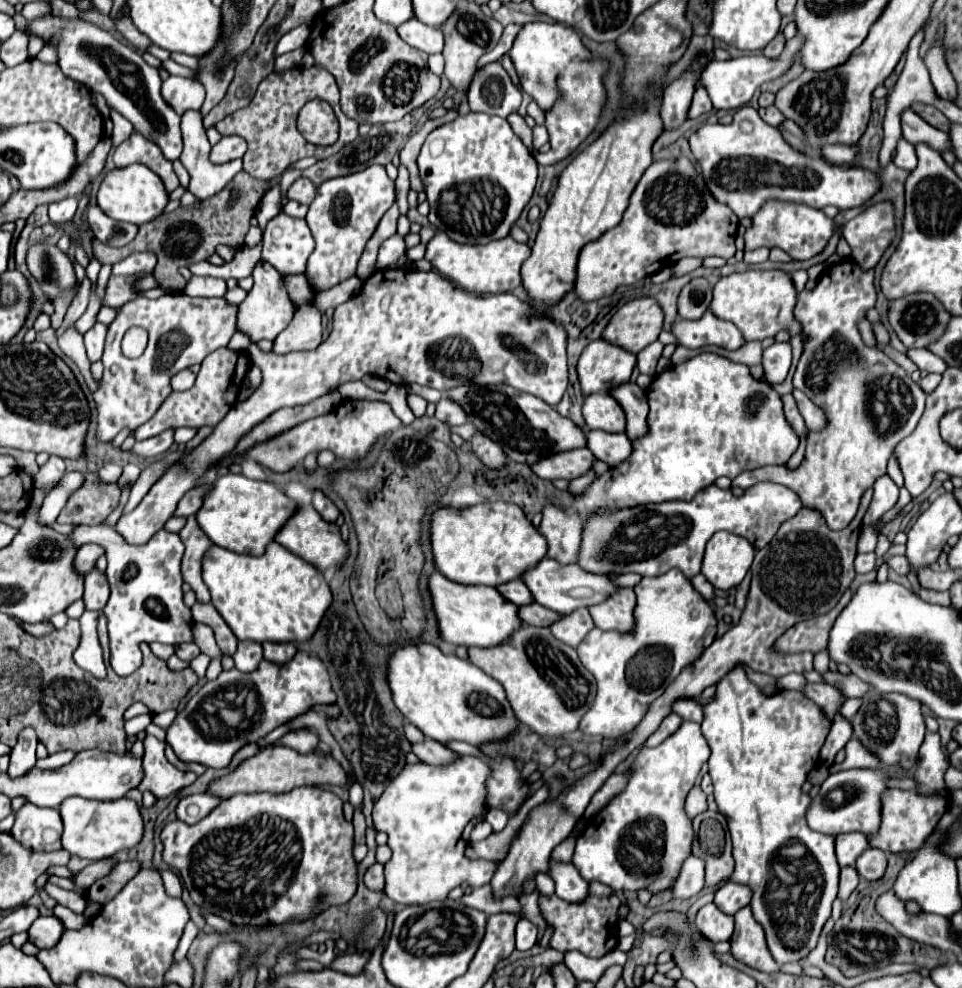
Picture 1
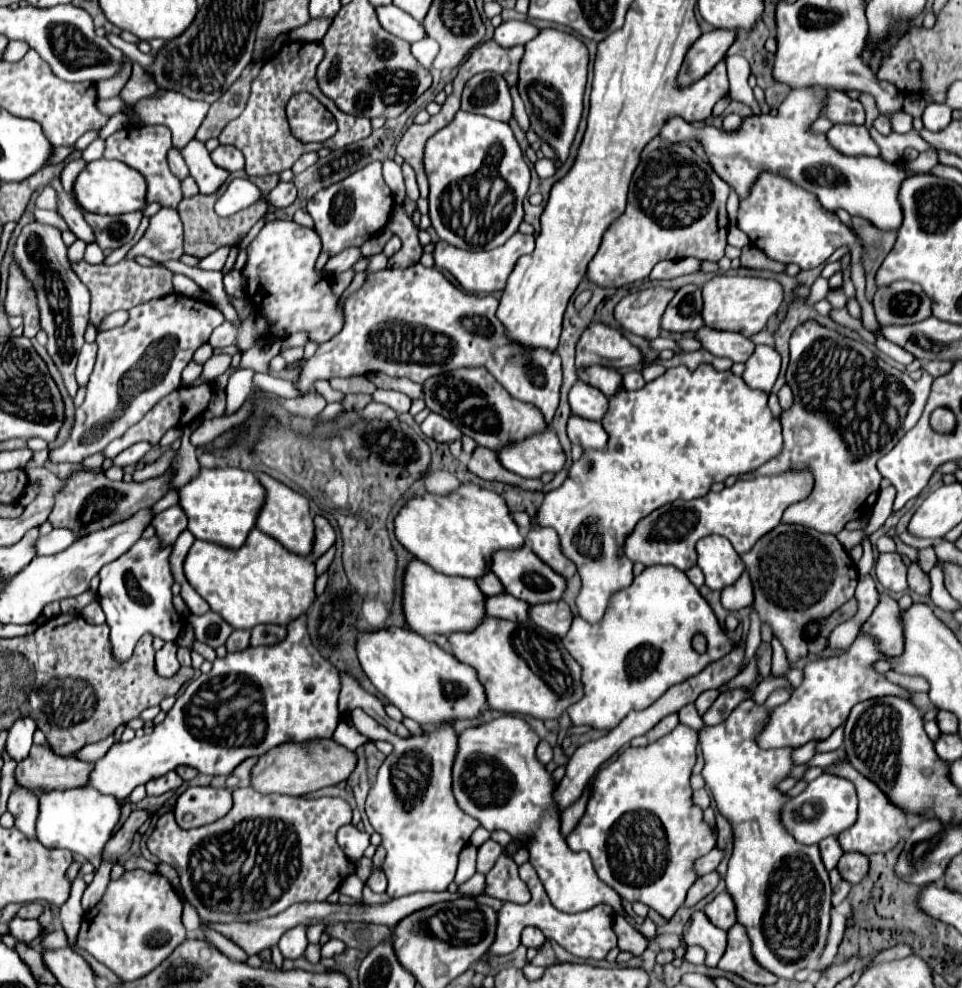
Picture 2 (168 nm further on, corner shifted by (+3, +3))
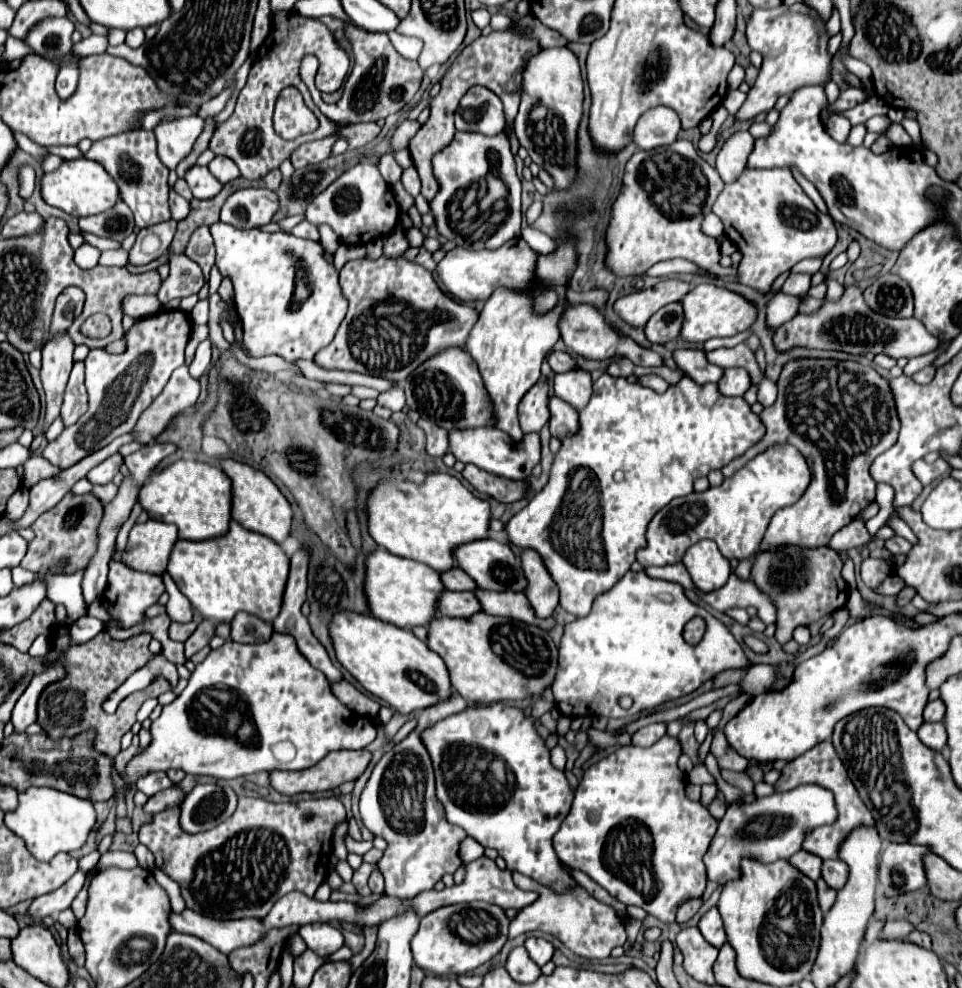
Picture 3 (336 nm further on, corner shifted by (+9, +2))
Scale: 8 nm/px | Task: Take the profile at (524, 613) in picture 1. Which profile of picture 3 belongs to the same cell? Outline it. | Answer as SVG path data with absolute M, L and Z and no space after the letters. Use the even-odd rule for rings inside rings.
M446 591L446 593L442 593L442 597L438 597L438 613L440 615L470 617L470 615L480 613L480 611L482 609L478 605L478 599L470 591L462 591L462 593Z

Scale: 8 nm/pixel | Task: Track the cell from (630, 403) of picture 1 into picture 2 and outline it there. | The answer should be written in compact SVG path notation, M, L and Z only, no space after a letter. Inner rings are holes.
M586 368L586 370L578 370L578 376L580 376L580 380L582 382L586 382L586 384L590 384L590 386L594 386L594 388L598 388L600 392L604 392L608 398L614 394L616 396L616 392L620 392L620 388L624 386L622 384L622 374L618 374L616 370L612 370L612 368Z

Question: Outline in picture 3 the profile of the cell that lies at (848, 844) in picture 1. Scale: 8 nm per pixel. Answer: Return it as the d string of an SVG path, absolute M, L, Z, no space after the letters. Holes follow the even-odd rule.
M798 851L788 861L790 861L790 865L794 865L794 869L804 873L812 881L816 881L820 877L820 867L822 867L822 859L820 857L814 857L812 853L806 853L806 851Z

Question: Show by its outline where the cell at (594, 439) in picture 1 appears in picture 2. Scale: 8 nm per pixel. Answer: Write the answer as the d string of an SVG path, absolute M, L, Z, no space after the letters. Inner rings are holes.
M570 416L568 438L572 444L580 444L584 450L600 450L604 444L608 444L608 432L604 432L604 426L580 416Z

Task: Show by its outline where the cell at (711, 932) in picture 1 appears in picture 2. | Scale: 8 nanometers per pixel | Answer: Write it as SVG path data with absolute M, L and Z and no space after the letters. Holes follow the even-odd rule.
M696 910L684 928L684 940L706 950L706 966L716 966L726 948L726 932L716 928L702 910Z

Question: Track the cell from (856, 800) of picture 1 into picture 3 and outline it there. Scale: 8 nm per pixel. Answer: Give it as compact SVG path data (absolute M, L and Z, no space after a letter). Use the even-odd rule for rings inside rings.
M800 785L786 793L774 793L760 797L752 803L730 805L726 815L718 823L718 831L704 855L708 867L708 879L724 885L740 877L740 861L744 857L770 863L778 859L788 859L800 851L804 841L804 831L820 825L834 823L838 811L834 807L834 795L820 785Z

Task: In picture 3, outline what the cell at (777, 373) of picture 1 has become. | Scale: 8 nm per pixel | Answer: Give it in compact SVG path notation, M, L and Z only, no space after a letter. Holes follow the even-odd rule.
M724 369L718 389L726 397L742 397L750 387L750 375L744 369Z

